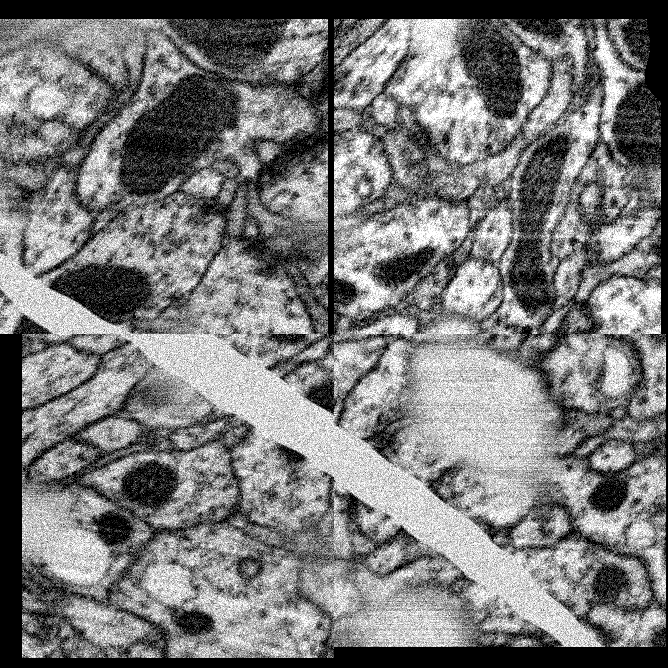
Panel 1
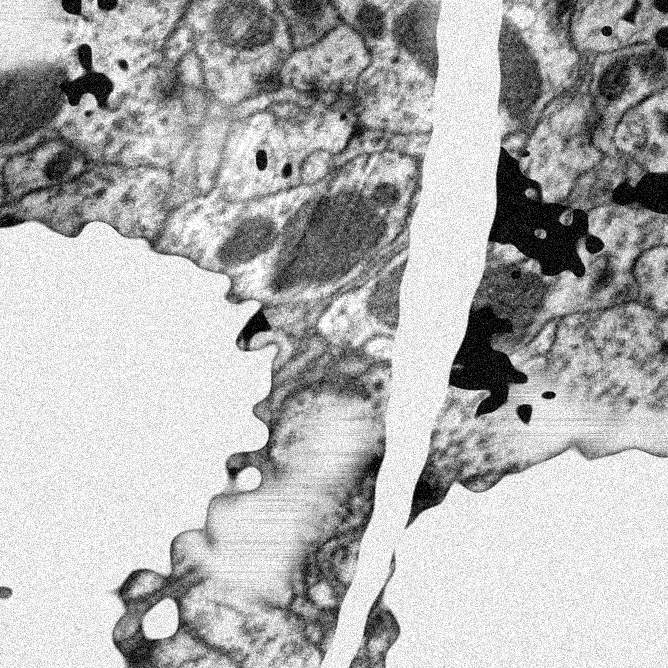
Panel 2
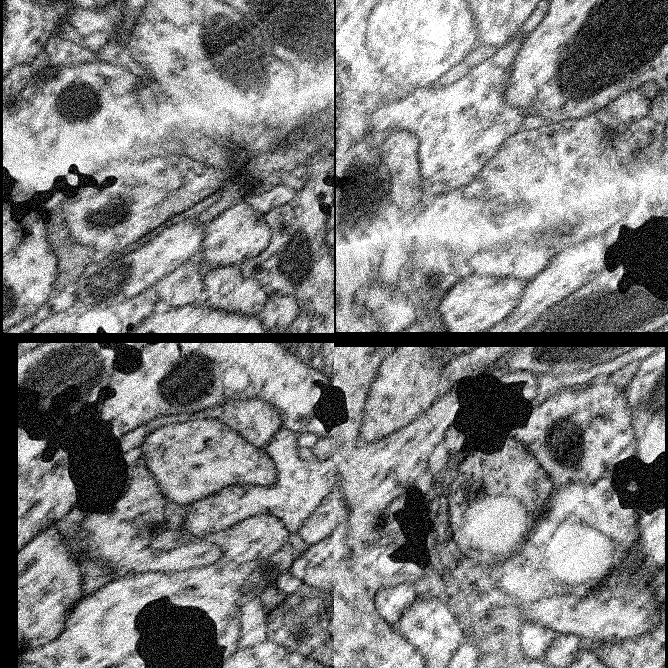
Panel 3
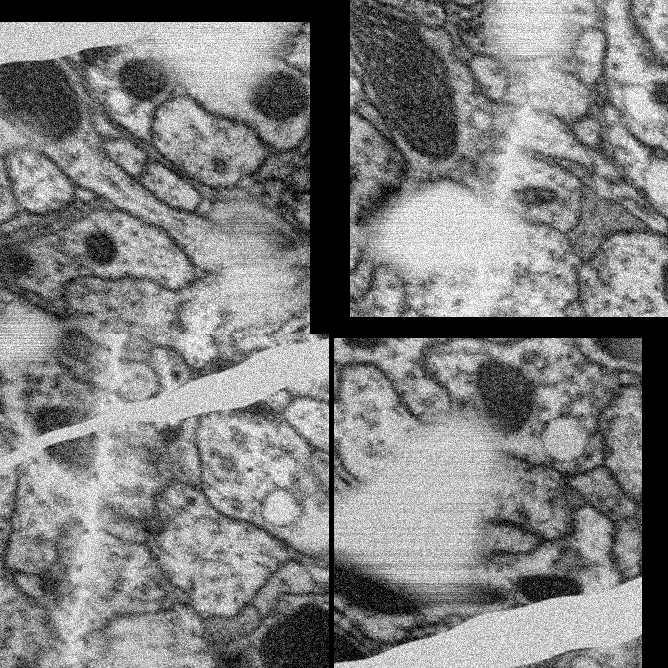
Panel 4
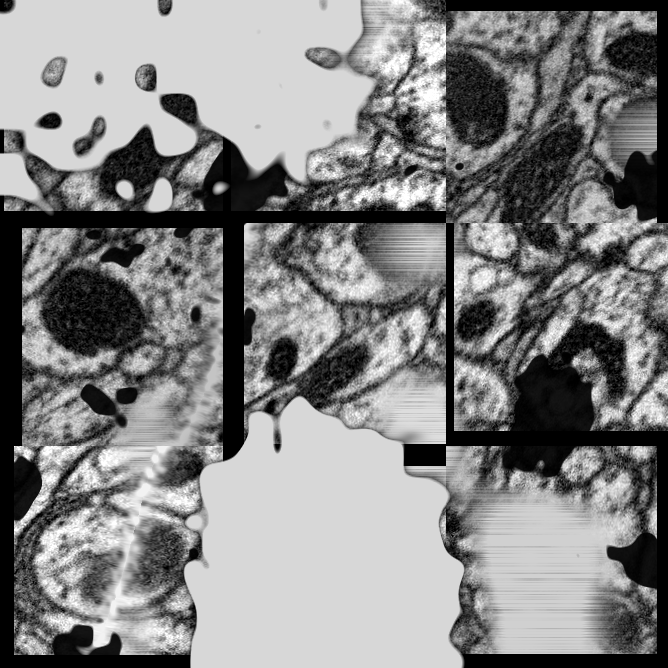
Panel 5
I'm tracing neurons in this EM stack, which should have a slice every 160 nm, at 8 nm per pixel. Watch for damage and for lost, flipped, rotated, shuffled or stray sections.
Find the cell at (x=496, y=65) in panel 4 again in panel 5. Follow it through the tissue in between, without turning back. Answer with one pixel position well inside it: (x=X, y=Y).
(x=473, y=219)

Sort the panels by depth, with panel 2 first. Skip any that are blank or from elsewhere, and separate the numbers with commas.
2, 5, 1, 3, 4

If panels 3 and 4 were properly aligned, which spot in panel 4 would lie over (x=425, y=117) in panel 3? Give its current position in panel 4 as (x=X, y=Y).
(x=230, y=605)

